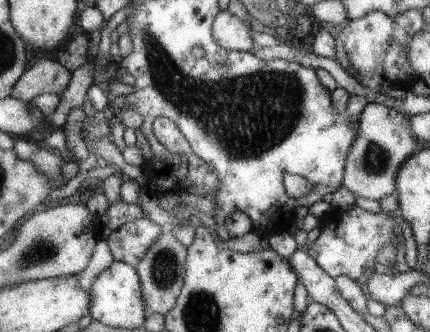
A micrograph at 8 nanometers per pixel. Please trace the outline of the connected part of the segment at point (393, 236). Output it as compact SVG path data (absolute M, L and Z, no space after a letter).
M356 205L348 209L332 207L318 220L320 235L308 247L308 255L333 278L345 275L358 282L367 269L374 268L384 247L394 245L398 251L402 241L405 241L393 213L386 211L373 213Z

